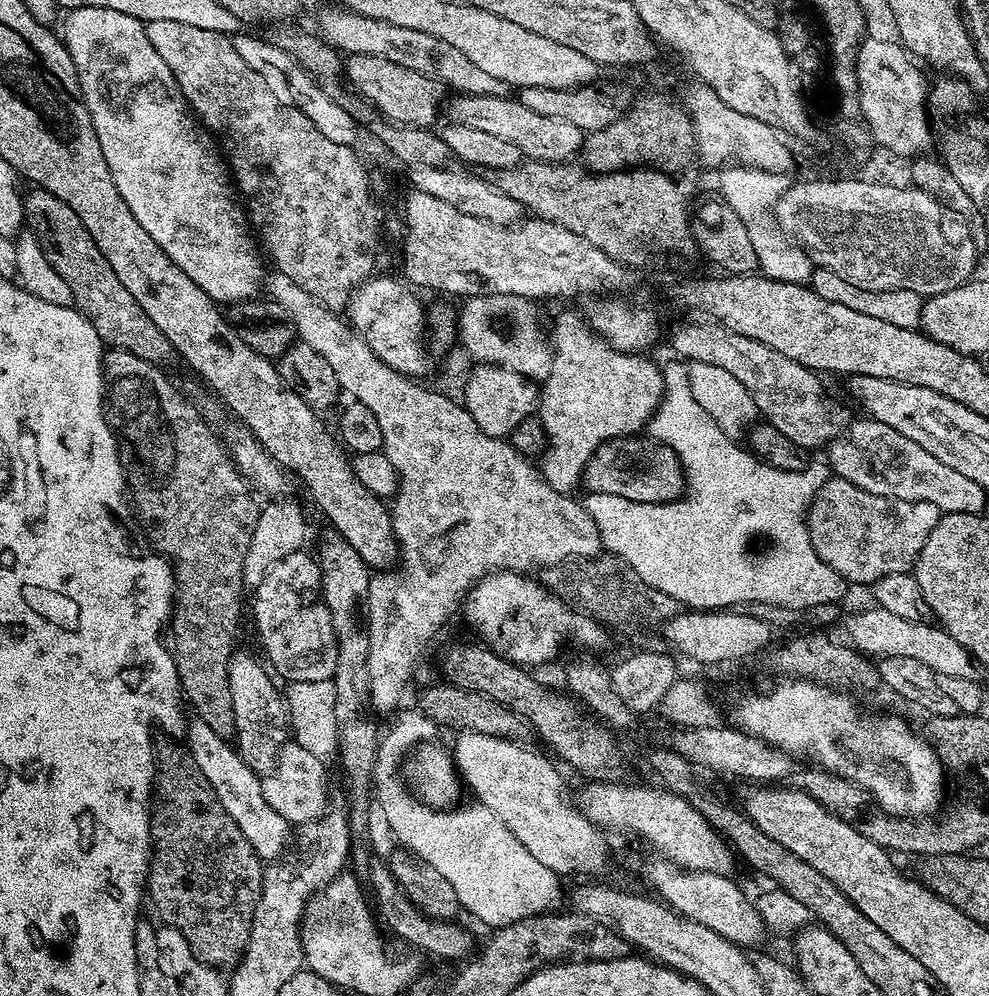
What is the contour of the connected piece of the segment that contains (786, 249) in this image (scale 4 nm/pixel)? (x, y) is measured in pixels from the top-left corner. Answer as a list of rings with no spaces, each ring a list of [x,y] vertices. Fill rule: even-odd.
[[[743,166],[725,167],[719,176],[719,195],[731,206],[734,214],[738,214],[738,218],[742,218],[742,222],[750,234],[750,242],[754,242],[754,254],[758,254],[759,271],[778,282],[808,284],[814,271],[811,258],[799,244],[793,242],[780,229],[780,225],[776,223],[775,215],[772,213],[784,191],[788,189],[789,177],[779,172],[763,172],[757,168]]]

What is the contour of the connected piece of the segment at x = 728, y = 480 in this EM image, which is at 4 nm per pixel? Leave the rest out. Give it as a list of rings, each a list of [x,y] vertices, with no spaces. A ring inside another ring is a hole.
[[[672,358],[668,368],[666,364],[666,367],[663,369],[664,396],[660,400],[660,405],[656,407],[656,413],[653,414],[646,425],[647,433],[651,439],[663,442],[664,445],[670,446],[678,454],[679,462],[683,467],[686,491],[679,500],[669,500],[665,504],[647,504],[642,502],[642,524],[618,524],[616,522],[616,518],[624,518],[622,514],[630,514],[626,510],[626,506],[628,506],[626,498],[620,498],[617,495],[588,492],[585,495],[586,498],[583,497],[582,503],[584,509],[590,514],[590,518],[594,518],[594,526],[598,526],[601,545],[611,555],[619,556],[629,568],[635,570],[638,578],[642,578],[642,582],[646,582],[646,586],[650,586],[662,594],[670,594],[670,598],[674,598],[688,610],[732,610],[737,606],[748,606],[744,604],[788,604],[792,600],[792,580],[820,580],[825,576],[826,579],[835,581],[837,574],[833,568],[826,566],[826,562],[822,562],[822,558],[818,558],[818,554],[810,542],[810,534],[806,523],[806,513],[809,504],[816,497],[821,486],[830,479],[830,469],[827,463],[813,464],[813,462],[808,462],[804,465],[804,468],[797,470],[797,472],[787,472],[784,469],[775,468],[774,465],[764,463],[759,456],[753,454],[747,447],[742,446],[742,448],[739,448],[738,445],[740,444],[735,439],[728,437],[719,428],[714,419],[706,414],[702,407],[698,406],[698,402],[696,402],[692,390],[690,390],[690,377],[687,374],[687,370],[687,363],[680,358]],[[752,536],[768,536],[768,540],[772,545],[761,556],[752,556],[751,550],[748,549],[748,543],[751,542]]]

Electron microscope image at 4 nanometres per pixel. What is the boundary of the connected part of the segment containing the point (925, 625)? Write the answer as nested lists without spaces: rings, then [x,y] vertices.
[[[870,606],[865,612],[856,612],[853,616],[845,615],[844,636],[846,644],[865,654],[870,658],[887,658],[889,656],[901,656],[902,658],[914,658],[922,662],[937,677],[942,676],[968,676],[968,664],[970,665],[970,653],[965,650],[943,626],[937,626],[932,622],[907,621],[889,610]]]

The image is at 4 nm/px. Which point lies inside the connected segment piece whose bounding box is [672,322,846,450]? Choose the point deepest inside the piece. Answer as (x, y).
(788, 396)

